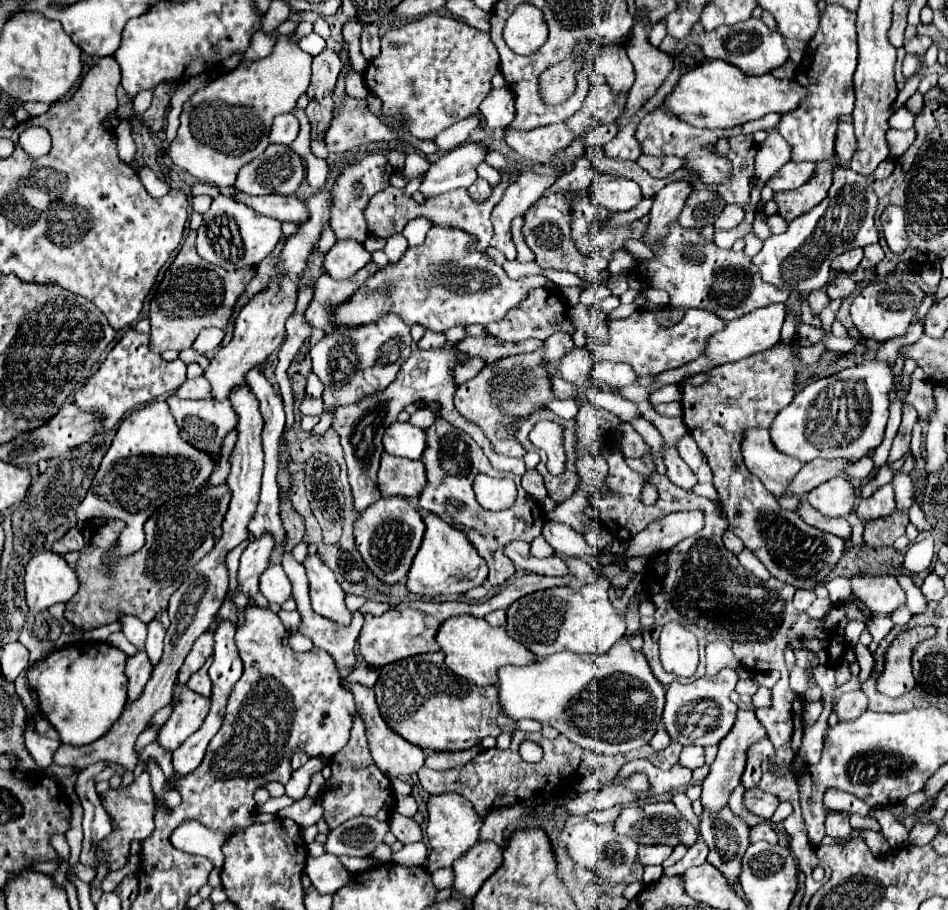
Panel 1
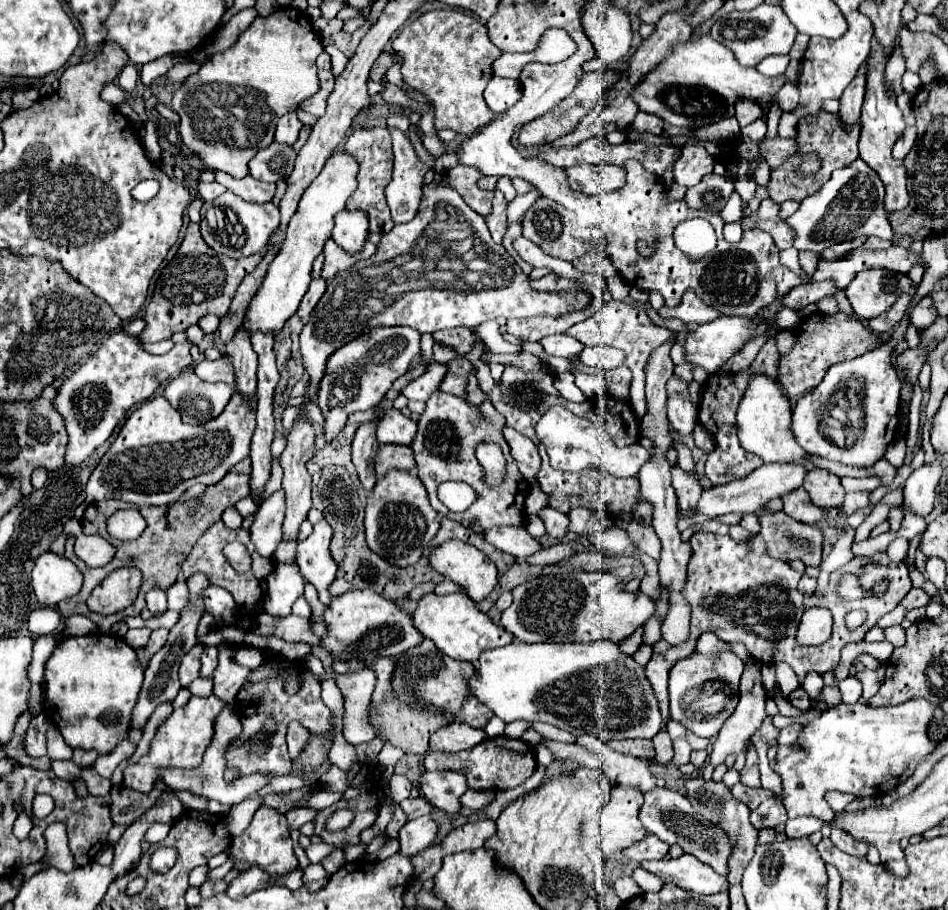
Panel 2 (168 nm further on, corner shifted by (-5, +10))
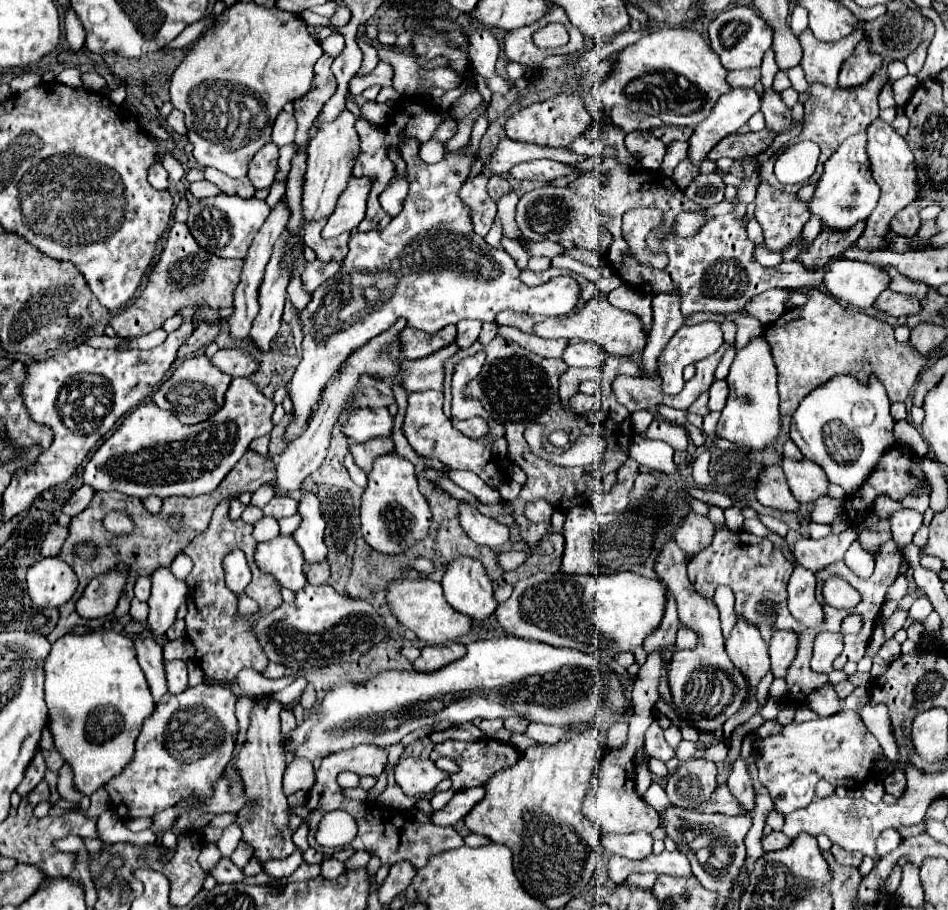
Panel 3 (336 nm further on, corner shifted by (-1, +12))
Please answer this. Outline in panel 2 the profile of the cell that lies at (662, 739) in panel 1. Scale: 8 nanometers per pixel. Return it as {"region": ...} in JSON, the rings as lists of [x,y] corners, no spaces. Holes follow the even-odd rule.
{"region":[[[661,729],[655,737],[653,737],[653,743],[655,743],[655,761],[659,763],[667,763],[671,761],[671,755],[673,755],[673,743],[671,743],[671,737],[667,733],[667,729]]]}

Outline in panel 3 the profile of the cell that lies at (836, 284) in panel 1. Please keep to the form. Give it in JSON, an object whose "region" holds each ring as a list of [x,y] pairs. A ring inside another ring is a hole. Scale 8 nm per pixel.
{"region":[[[771,289],[767,293],[755,295],[743,307],[743,311],[747,315],[751,315],[751,317],[757,317],[763,325],[771,325],[771,323],[775,323],[783,315],[783,311],[785,311],[783,303],[785,303],[785,299],[789,295],[791,295],[789,289]]]}

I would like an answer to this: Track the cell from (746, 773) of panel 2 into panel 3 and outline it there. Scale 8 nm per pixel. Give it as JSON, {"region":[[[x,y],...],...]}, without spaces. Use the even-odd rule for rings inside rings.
{"region":[[[741,757],[733,763],[733,771],[731,771],[731,777],[727,781],[727,787],[731,789],[731,795],[739,801],[739,805],[747,813],[751,813],[751,809],[753,809],[753,785],[751,785],[745,761]]]}

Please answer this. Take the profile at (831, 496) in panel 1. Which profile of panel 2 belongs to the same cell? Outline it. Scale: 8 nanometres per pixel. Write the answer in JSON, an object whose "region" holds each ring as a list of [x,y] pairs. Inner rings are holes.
{"region":[[[811,469],[803,483],[811,501],[821,509],[839,509],[845,499],[841,477],[827,469]]]}

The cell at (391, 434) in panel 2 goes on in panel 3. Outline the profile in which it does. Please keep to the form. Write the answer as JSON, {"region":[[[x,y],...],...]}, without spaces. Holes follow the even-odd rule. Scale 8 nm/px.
{"region":[[[361,407],[349,413],[349,419],[341,427],[341,431],[353,443],[363,443],[375,437],[391,435],[391,427],[393,427],[393,417],[389,415],[387,409]]]}

